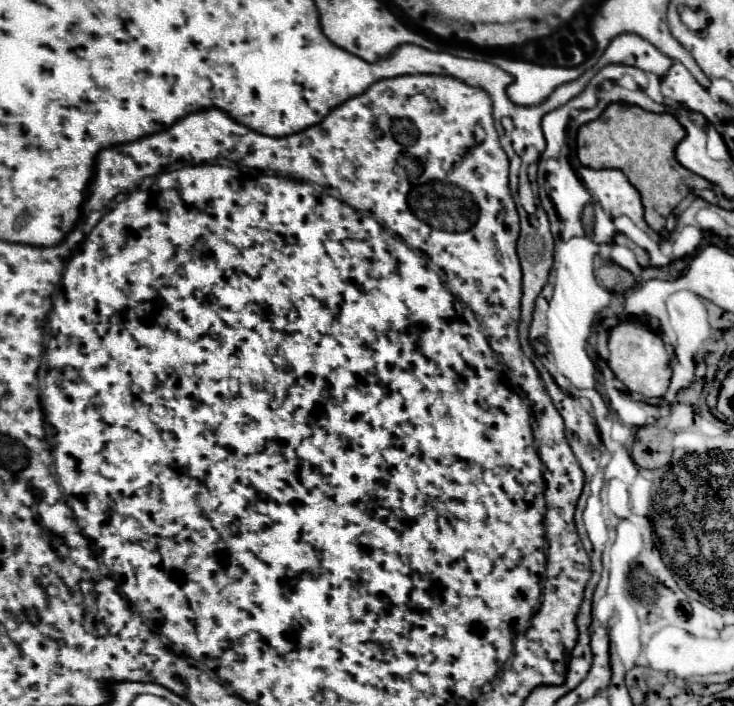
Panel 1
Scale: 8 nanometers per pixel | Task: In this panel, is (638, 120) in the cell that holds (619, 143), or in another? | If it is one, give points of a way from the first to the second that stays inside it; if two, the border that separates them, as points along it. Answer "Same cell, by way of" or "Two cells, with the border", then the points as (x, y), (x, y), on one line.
Same cell, by way of (623, 128)

